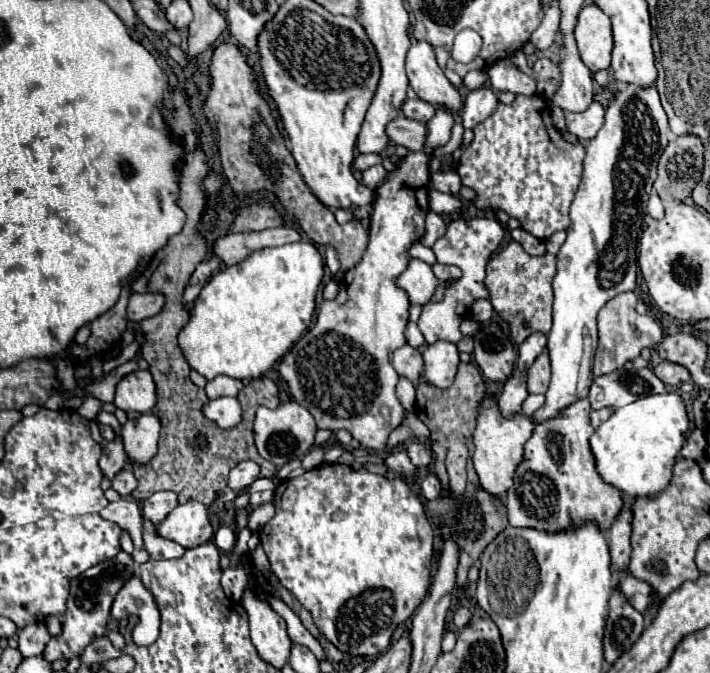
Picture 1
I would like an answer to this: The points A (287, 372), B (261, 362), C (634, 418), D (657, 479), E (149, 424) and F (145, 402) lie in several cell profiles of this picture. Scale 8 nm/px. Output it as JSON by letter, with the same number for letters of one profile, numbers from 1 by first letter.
{"A":1,"B":2,"C":3,"D":3,"E":4,"F":5}

